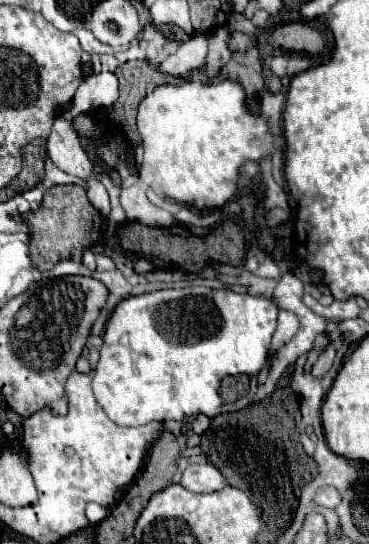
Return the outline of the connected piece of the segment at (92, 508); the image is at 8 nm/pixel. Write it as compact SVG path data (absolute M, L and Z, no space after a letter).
M89 504L87 506L87 518L89 518L91 524L99 524L105 516L107 516L107 510L103 506L99 506L99 504Z

